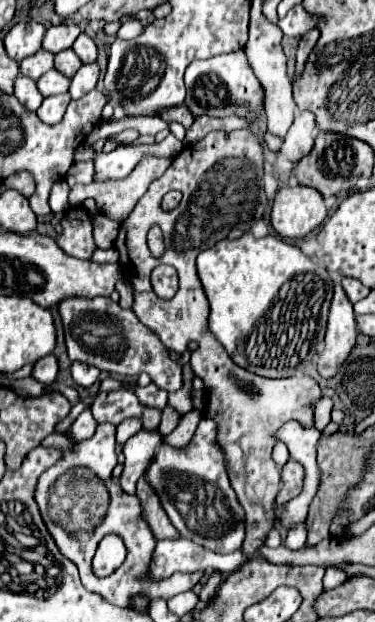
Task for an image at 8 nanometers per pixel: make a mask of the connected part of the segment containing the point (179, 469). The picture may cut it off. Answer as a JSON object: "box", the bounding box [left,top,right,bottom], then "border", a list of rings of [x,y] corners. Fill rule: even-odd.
{"box":[145,419,245,555],"border":[[[201,419],[189,447],[179,451],[161,445],[145,475],[181,537],[225,555],[243,547],[245,523],[243,507],[239,507],[235,491],[229,483],[223,455],[219,447],[215,447],[215,437],[215,421]]]}

